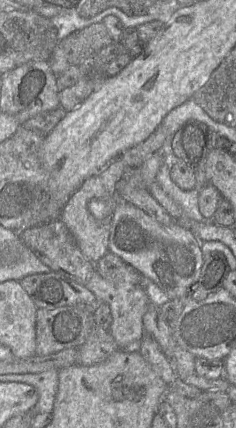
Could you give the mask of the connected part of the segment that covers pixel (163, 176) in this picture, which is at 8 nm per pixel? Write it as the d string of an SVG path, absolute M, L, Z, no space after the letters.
M168 136L164 146L158 151L163 155L163 164L157 173L156 181L167 195L181 207L185 217L198 222L211 222L205 219L199 211L199 190L196 188L183 190L171 179L171 166L173 159L177 158L174 156L172 145L170 144L172 138L173 136Z

